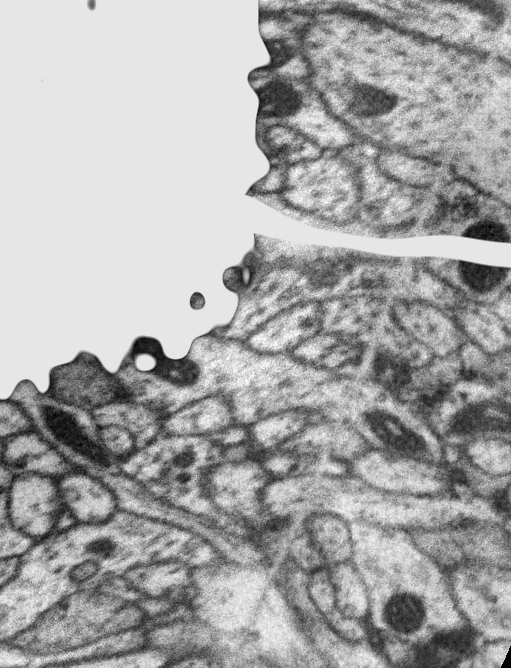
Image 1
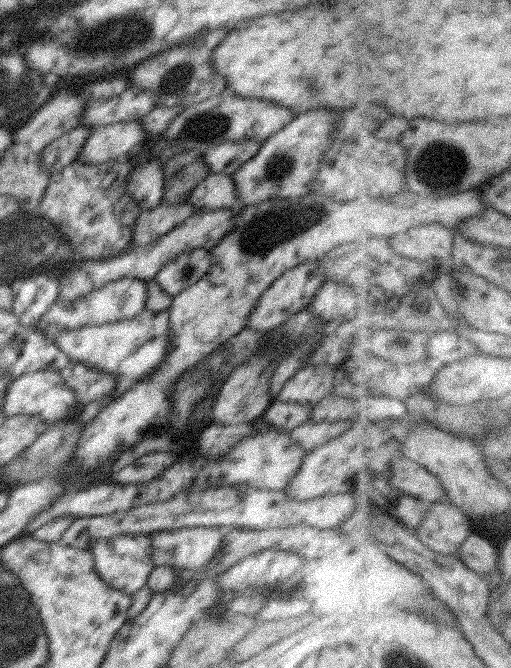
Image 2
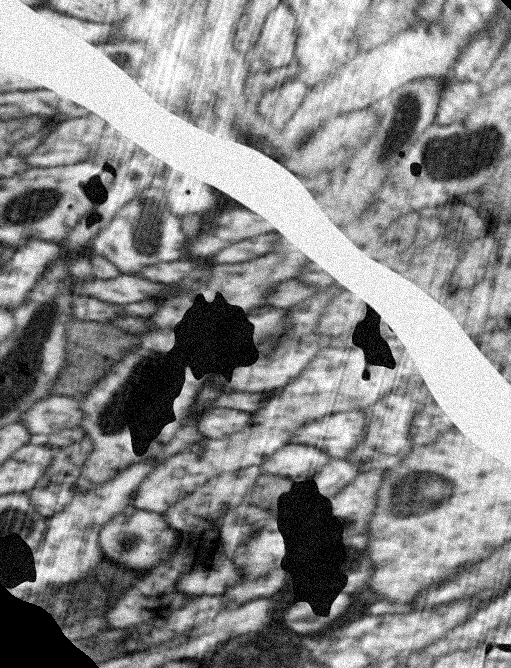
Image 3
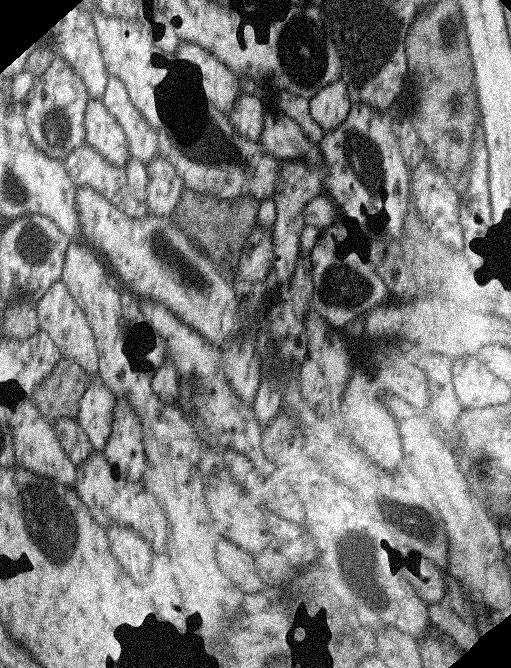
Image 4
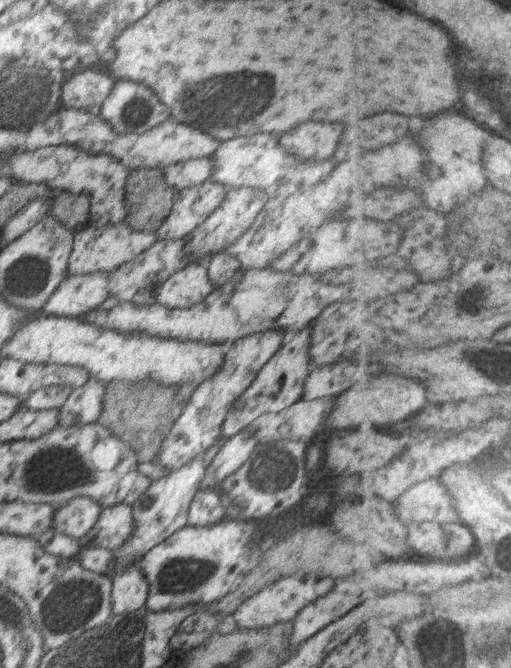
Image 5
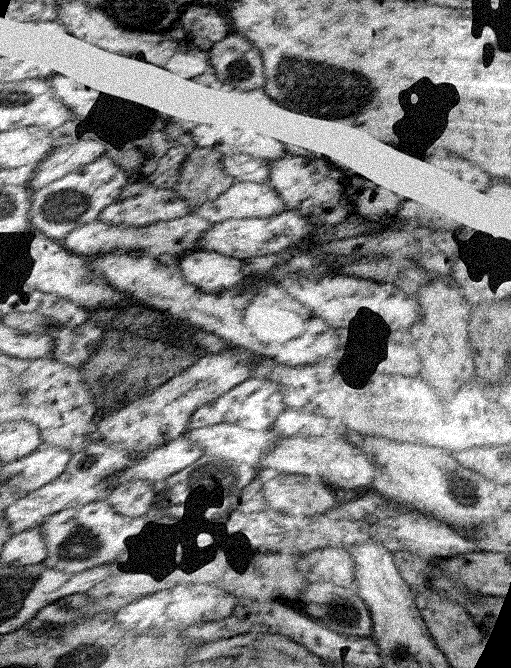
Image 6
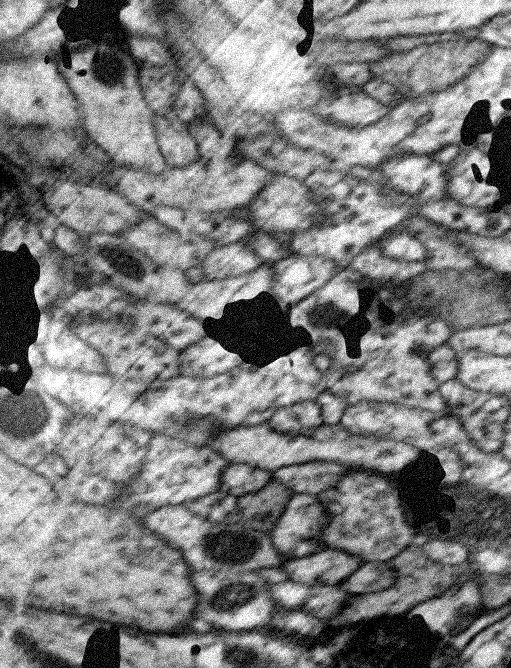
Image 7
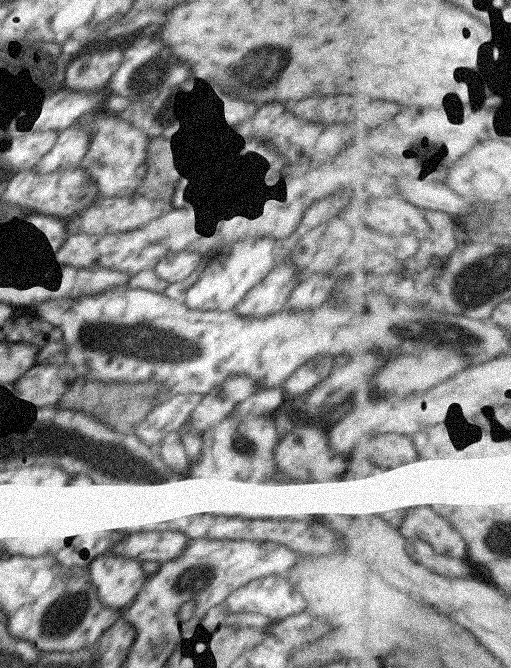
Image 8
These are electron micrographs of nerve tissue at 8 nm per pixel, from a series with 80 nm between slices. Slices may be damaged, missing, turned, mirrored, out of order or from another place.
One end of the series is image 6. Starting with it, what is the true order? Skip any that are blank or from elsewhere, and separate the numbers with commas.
6, 5, 4, 3, 8, 1, 7, 2

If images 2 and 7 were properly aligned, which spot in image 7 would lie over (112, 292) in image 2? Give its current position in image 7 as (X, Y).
(370, 430)

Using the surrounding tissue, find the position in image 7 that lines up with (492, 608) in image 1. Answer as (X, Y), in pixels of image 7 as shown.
(18, 69)

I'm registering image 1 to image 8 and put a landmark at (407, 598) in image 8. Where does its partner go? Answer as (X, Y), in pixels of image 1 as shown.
(292, 634)

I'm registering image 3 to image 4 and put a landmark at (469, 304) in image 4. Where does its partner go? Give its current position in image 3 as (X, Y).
(187, 66)

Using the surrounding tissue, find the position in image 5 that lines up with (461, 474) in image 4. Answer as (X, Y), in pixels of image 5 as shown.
(486, 429)

